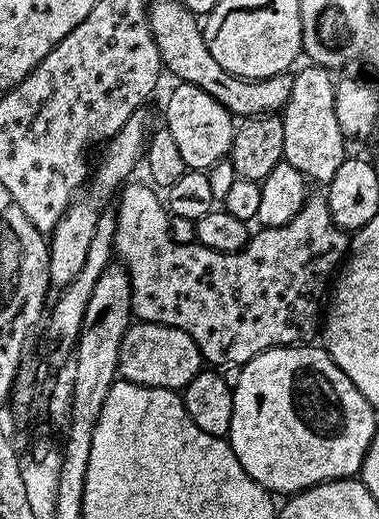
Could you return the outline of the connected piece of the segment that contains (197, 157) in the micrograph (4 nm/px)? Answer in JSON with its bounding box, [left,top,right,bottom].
[165,82,237,171]

